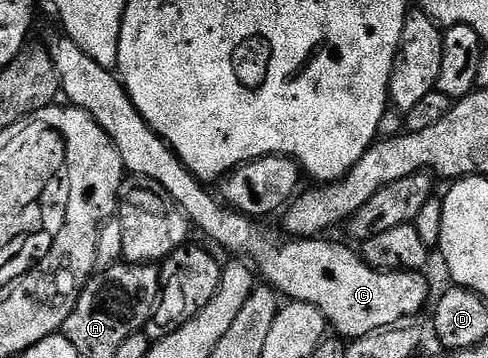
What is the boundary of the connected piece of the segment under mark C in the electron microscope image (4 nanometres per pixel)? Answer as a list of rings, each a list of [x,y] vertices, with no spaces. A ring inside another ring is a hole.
[[[60,36],[53,43],[48,43],[49,58],[57,66],[57,80],[61,83],[61,94],[72,105],[79,106],[91,114],[102,128],[102,132],[110,136],[115,148],[119,150],[126,171],[137,178],[149,178],[152,182],[158,182],[165,189],[166,195],[172,198],[188,216],[190,223],[197,226],[213,242],[218,242],[225,250],[234,250],[234,255],[244,256],[255,267],[256,273],[261,274],[266,283],[272,286],[278,294],[294,302],[306,302],[317,306],[319,312],[325,317],[326,323],[333,326],[338,335],[346,340],[362,338],[376,330],[382,330],[388,326],[396,326],[402,320],[409,320],[412,314],[417,314],[425,306],[429,298],[429,286],[425,283],[425,274],[412,270],[377,270],[369,265],[360,253],[357,254],[349,246],[341,242],[324,242],[324,237],[316,238],[298,237],[296,240],[286,239],[280,233],[268,230],[265,224],[254,220],[248,214],[242,214],[232,208],[227,208],[226,203],[220,197],[208,194],[206,187],[200,178],[197,178],[189,169],[181,163],[181,157],[170,148],[168,142],[161,138],[143,120],[143,116],[135,108],[133,101],[129,99],[129,93],[125,91],[120,77],[113,70],[103,68],[103,64],[95,64],[79,44],[75,44],[67,36]]]

